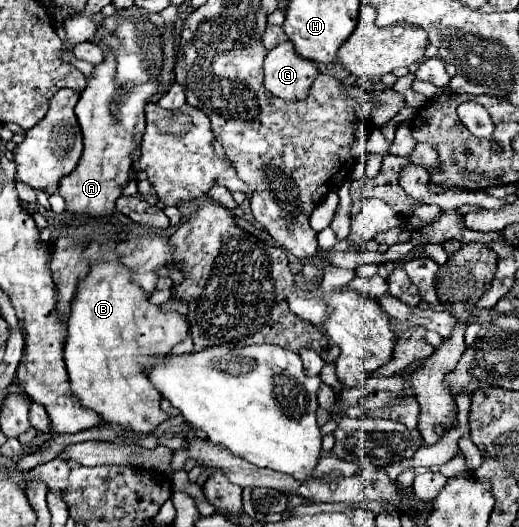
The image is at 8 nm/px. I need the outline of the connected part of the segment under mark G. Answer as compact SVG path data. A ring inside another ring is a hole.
M280 42L268 50L264 60L264 86L284 100L304 100L318 76L316 64L306 64L292 48L292 42Z

